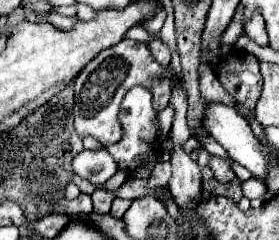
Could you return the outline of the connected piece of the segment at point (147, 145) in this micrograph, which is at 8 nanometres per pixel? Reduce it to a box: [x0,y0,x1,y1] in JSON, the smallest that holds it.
[106,86,158,172]

